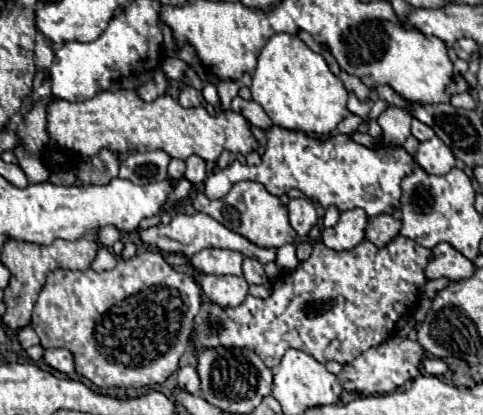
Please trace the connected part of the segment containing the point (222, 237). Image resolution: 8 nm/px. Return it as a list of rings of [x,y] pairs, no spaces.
[[[177,212],[175,218],[169,224],[157,224],[157,226],[151,226],[151,228],[145,228],[145,230],[137,228],[135,232],[147,246],[157,248],[163,254],[181,254],[181,256],[187,256],[187,258],[191,258],[193,254],[197,254],[203,248],[229,248],[229,250],[239,250],[241,254],[245,254],[249,258],[255,258],[261,264],[267,264],[267,262],[273,262],[275,254],[277,254],[277,250],[273,250],[273,248],[255,246],[253,242],[249,242],[241,234],[231,232],[229,228],[225,228],[223,224],[219,224],[217,220],[213,220],[211,216],[205,216],[201,212],[195,212],[193,216]]]

